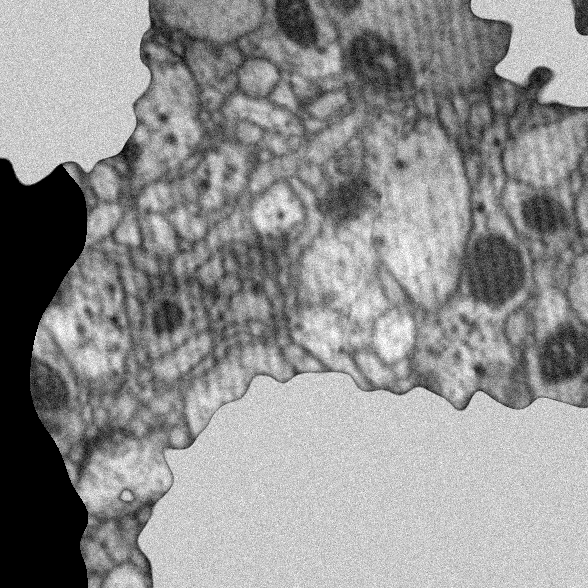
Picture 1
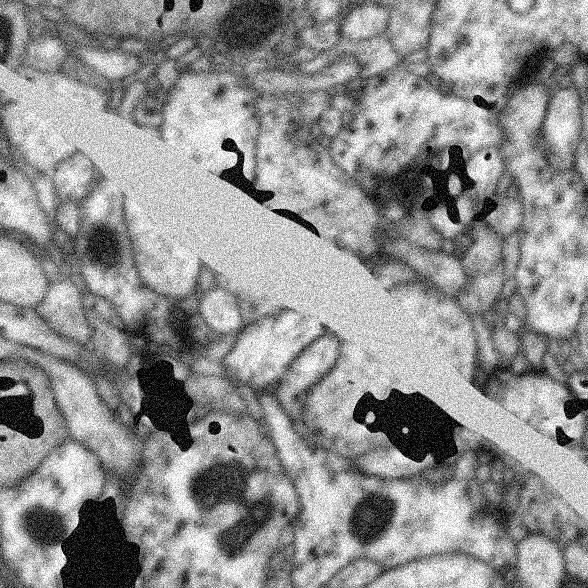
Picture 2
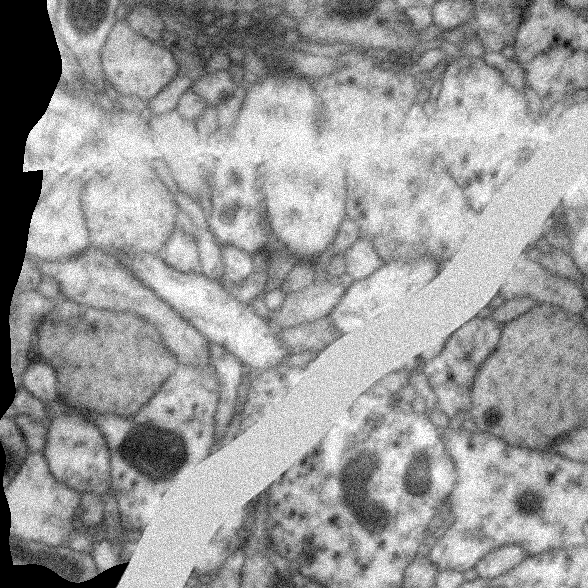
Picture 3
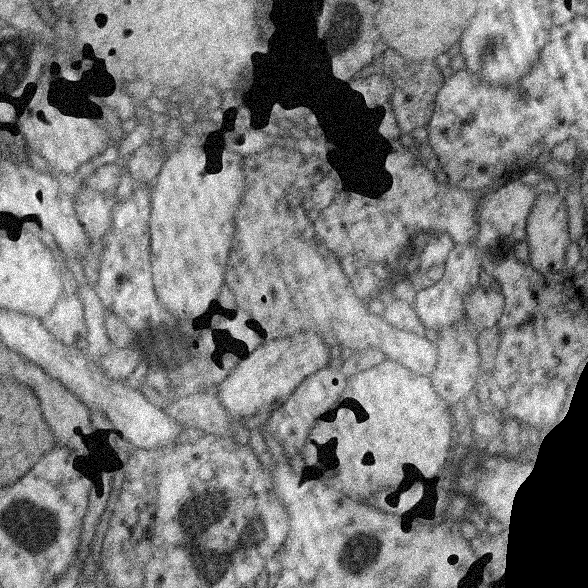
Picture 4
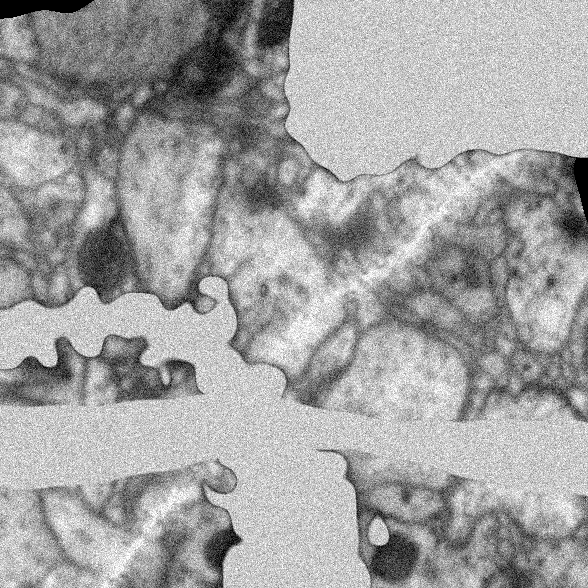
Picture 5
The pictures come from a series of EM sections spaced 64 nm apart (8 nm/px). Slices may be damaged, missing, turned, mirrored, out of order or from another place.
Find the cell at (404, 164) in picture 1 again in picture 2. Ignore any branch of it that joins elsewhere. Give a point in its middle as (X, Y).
(213, 122)

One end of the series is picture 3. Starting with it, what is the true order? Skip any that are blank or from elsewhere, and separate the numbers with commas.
3, 4, 2, 5, 1

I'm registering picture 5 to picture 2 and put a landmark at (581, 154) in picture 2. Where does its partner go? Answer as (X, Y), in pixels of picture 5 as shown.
(558, 183)

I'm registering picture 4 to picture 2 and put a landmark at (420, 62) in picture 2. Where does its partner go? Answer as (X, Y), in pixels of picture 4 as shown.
(420, 140)

